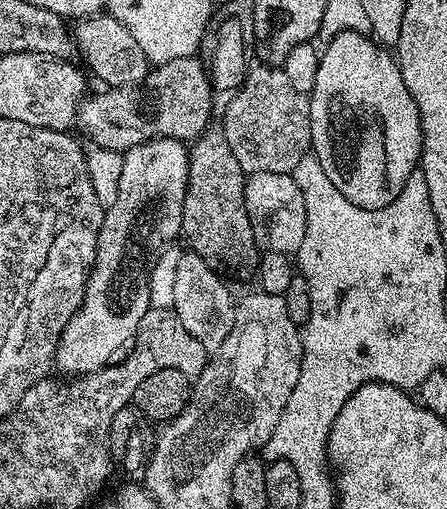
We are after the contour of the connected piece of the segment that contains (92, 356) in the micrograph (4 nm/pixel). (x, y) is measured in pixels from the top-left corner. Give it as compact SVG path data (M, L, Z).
M156 136L151 141L144 141L141 145L136 145L130 149L124 150L123 153L123 171L119 173L119 187L117 188L117 198L115 203L111 203L105 209L105 218L101 224L99 231L99 239L97 240L97 250L95 251L95 263L93 270L89 272L89 278L85 284L85 294L83 295L83 303L79 307L79 311L75 311L75 315L71 315L71 319L67 323L67 327L63 331L63 335L57 344L57 355L55 358L56 368L62 369L65 375L88 375L104 369L106 365L114 365L124 359L133 347L133 342L137 339L137 328L143 319L143 315L151 307L149 303L149 270L151 268L151 260L157 253L157 248L164 241L169 241L174 236L175 239L181 237L181 220L183 219L183 199L187 191L187 181L189 179L189 149L186 142L176 141L173 137Z

